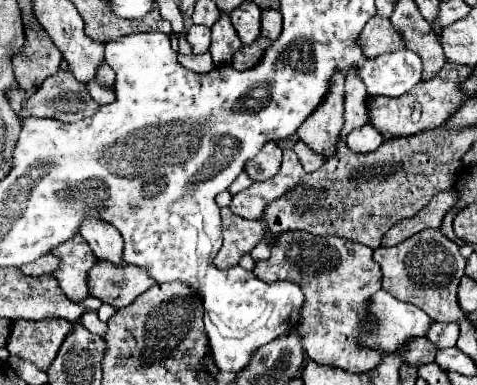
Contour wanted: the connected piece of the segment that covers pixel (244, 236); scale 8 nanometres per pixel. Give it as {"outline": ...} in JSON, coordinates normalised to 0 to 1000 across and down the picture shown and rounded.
{"outline":[[[480,538],[463,543],[463,569],[468,569],[468,642],[459,647],[447,678],[455,699],[484,699],[501,688],[501,673],[526,657],[526,647],[551,621],[568,642],[581,636],[581,616],[572,605],[560,605],[547,574],[509,569],[493,558]]]}

